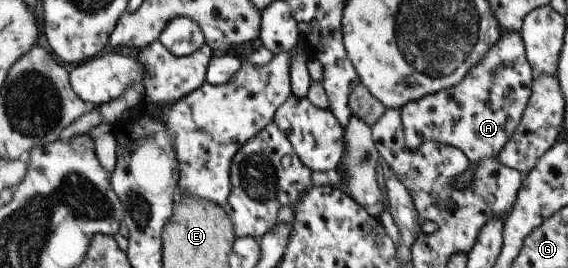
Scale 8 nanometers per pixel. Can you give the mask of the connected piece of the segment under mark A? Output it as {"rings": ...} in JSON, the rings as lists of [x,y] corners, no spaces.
{"rings":[[[503,30],[498,40],[484,53],[482,60],[466,72],[466,76],[459,84],[427,94],[418,100],[411,100],[399,108],[405,145],[413,151],[426,142],[437,142],[462,151],[469,160],[469,166],[453,182],[453,187],[461,189],[471,181],[471,172],[477,162],[498,154],[514,132],[530,96],[530,84],[532,84],[532,70],[525,59],[520,33]]]}

